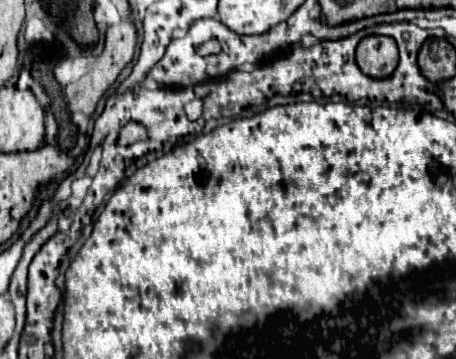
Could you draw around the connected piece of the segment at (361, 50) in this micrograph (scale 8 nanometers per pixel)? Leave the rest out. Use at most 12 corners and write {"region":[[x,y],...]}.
{"region":[[368,35],[356,63],[370,77],[388,77],[398,65],[392,37]]}

